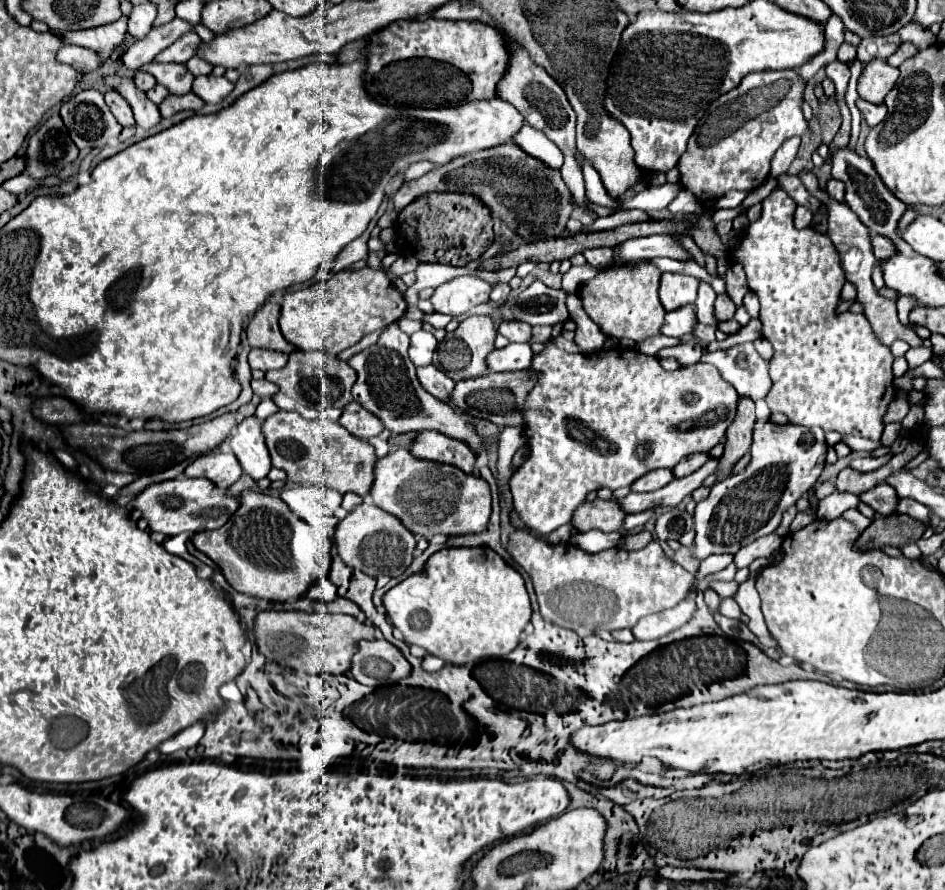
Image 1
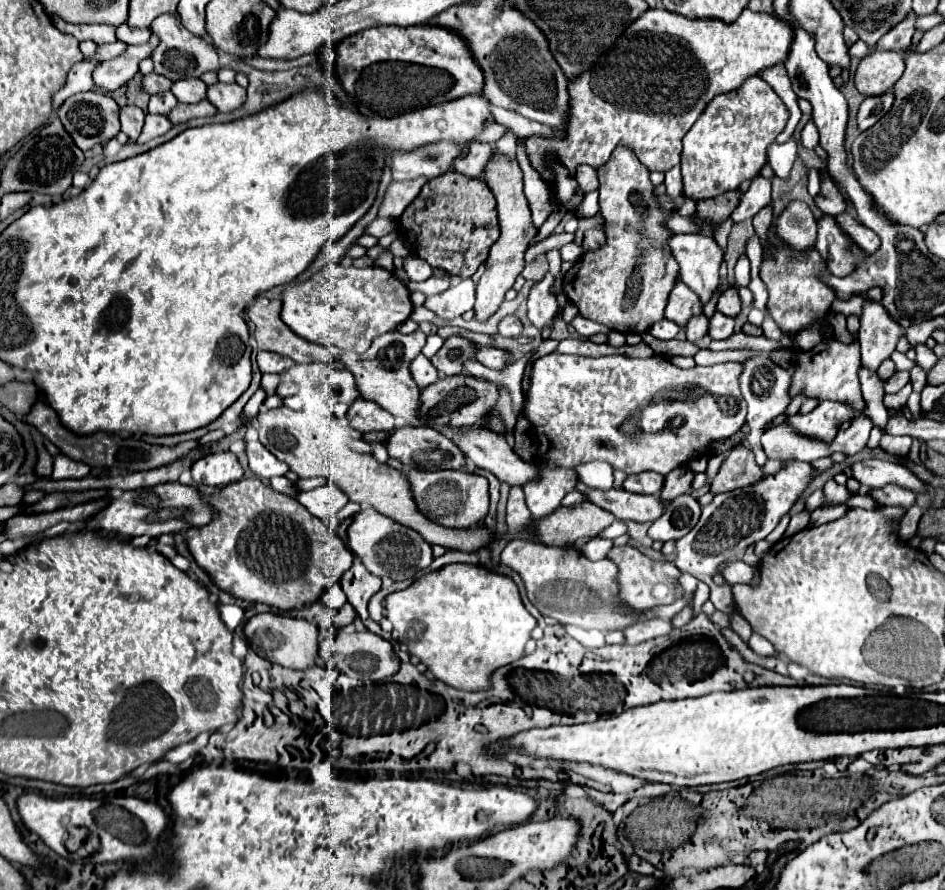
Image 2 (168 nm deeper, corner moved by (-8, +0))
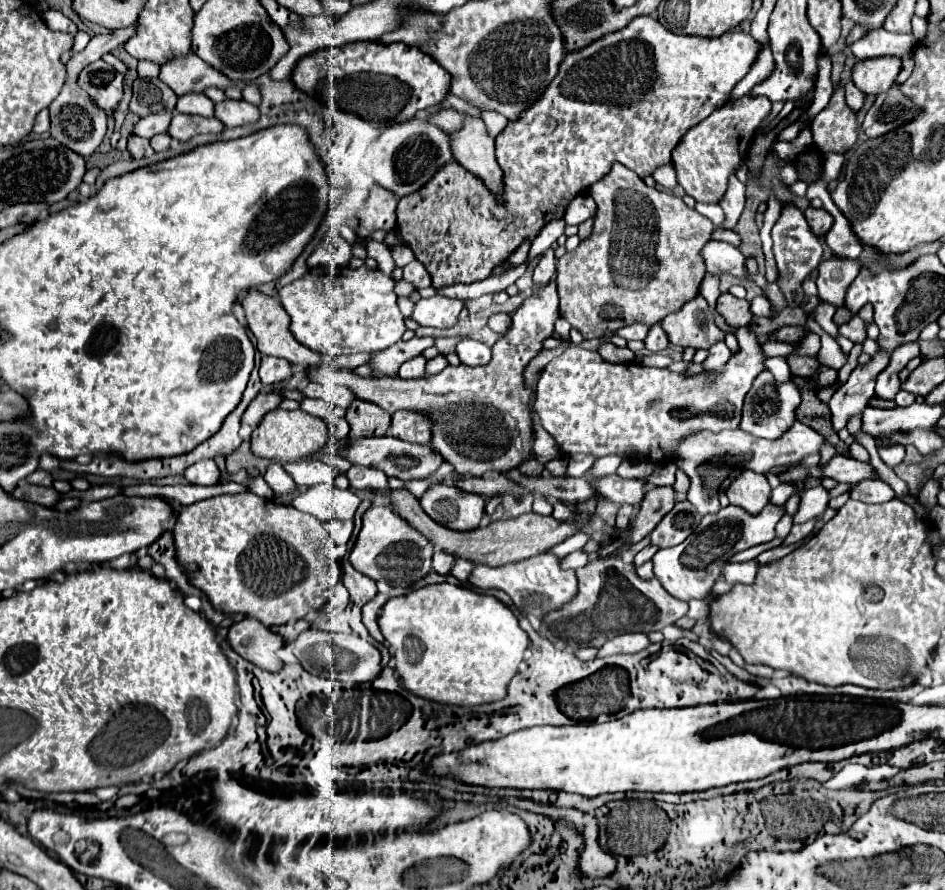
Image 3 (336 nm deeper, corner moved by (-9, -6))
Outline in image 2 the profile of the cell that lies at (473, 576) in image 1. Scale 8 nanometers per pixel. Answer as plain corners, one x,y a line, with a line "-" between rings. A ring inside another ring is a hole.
453,564
437,572
429,572
409,588
389,594
385,598
385,616
393,624
397,640
407,646
411,656
417,656
419,662
425,664
431,678
467,692
489,690
491,674
523,656
531,630
537,626
537,620
525,610
519,590
509,578
487,572
481,566
465,564

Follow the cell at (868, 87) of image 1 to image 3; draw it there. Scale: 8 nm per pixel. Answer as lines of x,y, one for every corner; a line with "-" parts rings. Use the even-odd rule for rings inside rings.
878,56
870,60
860,60
852,68
852,80
864,94
882,94
892,88
896,76
900,74
902,60
896,56

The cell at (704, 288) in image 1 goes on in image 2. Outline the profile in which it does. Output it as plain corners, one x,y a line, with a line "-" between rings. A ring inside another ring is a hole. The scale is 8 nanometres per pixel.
715,312
715,316
711,318
711,324
709,324
709,336
713,340
725,340
733,334
733,326
735,326
733,318
723,316
721,312

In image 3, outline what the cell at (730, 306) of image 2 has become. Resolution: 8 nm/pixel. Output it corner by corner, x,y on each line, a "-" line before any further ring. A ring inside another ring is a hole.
720,294
716,310
722,314
722,318
726,320
726,324
734,326
734,328
746,326
750,322
750,318
752,318
750,304
746,300
734,298
732,294

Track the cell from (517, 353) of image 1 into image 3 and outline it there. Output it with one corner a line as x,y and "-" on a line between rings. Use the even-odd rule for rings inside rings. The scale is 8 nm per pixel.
462,340
456,348
456,354
460,358
462,364
466,366
482,366
490,362
490,348
486,348
484,344
476,342
476,340

